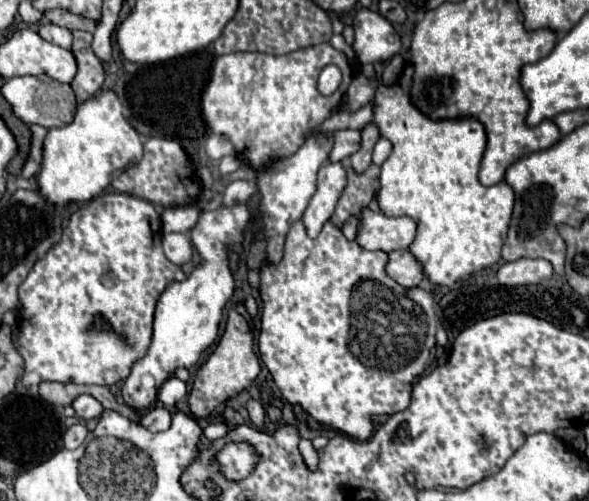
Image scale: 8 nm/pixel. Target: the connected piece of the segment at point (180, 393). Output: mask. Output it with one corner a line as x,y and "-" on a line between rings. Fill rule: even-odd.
169,377
161,389
159,389
159,401
165,405
165,407
173,407
177,401
181,401
183,397
187,395
187,387
181,379
177,377

